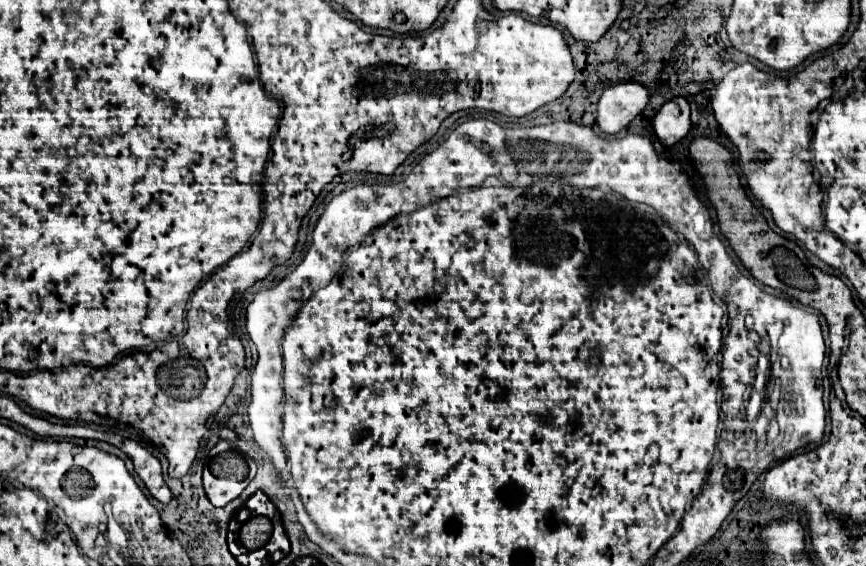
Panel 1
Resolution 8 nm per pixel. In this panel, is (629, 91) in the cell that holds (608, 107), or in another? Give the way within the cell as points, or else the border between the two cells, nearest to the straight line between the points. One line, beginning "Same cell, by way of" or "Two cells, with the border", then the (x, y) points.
Same cell, by way of (618, 97)

